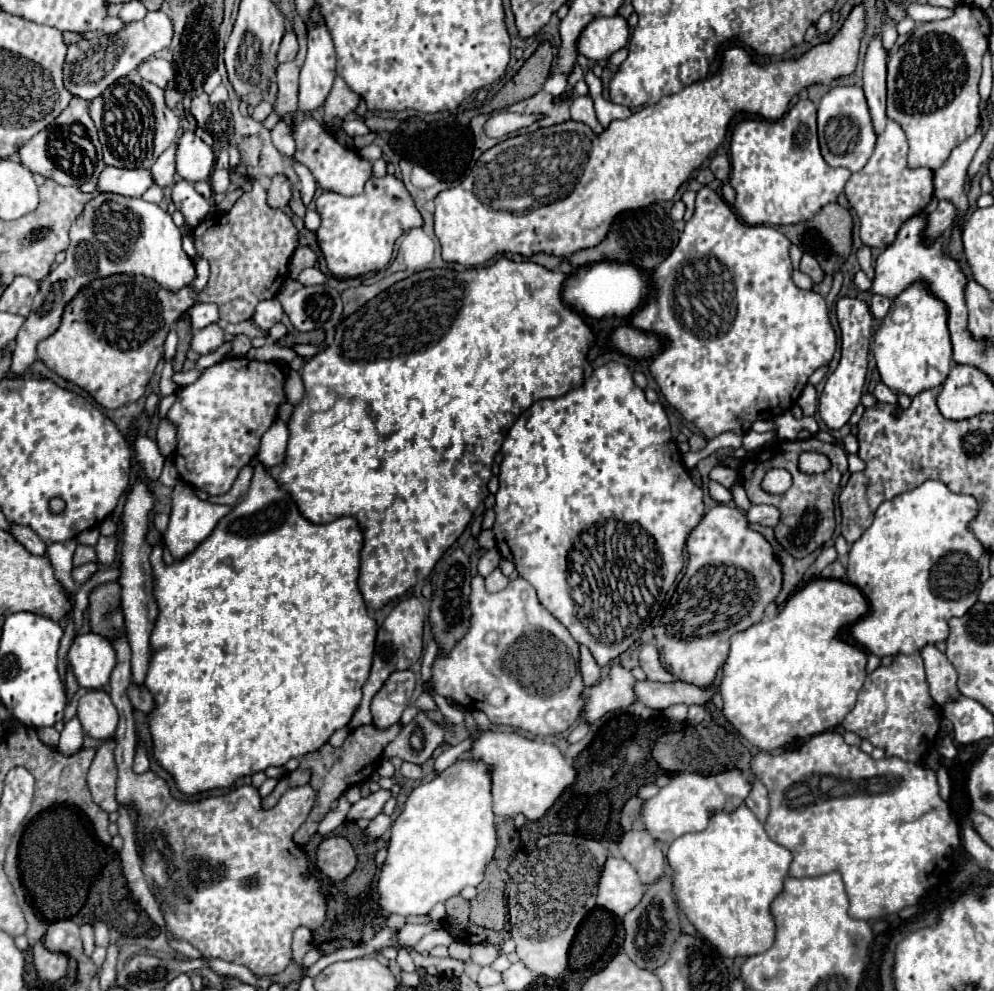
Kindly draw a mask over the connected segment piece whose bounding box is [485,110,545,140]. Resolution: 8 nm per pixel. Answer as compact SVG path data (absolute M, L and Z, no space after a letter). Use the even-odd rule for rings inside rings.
M501 110L501 112L491 114L491 118L485 122L485 134L487 134L489 138L503 140L505 136L517 132L519 128L527 128L527 126L531 126L533 122L539 122L539 120L543 120L543 118L545 118L543 114L527 116L527 114L513 114L513 112Z

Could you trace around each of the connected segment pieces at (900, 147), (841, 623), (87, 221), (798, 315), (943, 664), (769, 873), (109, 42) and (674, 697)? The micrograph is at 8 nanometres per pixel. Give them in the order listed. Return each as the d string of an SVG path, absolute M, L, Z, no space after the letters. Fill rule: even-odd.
M889 120L877 138L869 162L863 170L851 174L845 184L845 196L859 218L861 242L869 248L887 248L895 240L901 224L921 214L933 198L933 172L929 168L911 170L907 166L907 136L897 122Z
M815 578L815 580L809 580L807 584L803 584L795 594L789 596L789 600L785 602L783 610L773 618L773 620L761 620L753 626L749 626L747 630L743 632L737 632L733 638L731 638L731 650L729 650L729 656L723 664L723 678L721 678L721 686L719 686L719 694L723 698L723 716L727 722L733 724L733 728L737 730L739 736L743 736L745 740L749 740L753 746L757 746L759 750L763 752L771 752L771 750L777 750L777 748L783 748L787 742L793 742L793 740L799 740L799 738L807 738L807 736L815 736L815 734L821 734L825 730L833 730L837 728L843 718L851 712L851 708L855 706L855 698L867 678L867 672L865 672L865 664L867 664L867 654L857 648L855 644L847 642L843 638L847 626L851 626L853 622L857 622L859 618L863 618L867 614L867 602L863 598L863 594L849 582L843 582L843 580L829 580L829 578Z
M97 192L85 204L83 214L71 228L71 244L65 262L57 264L51 274L39 282L37 298L33 298L33 310L17 336L11 372L23 374L33 364L37 358L37 344L41 338L47 338L57 330L63 306L79 292L79 288L95 278L121 272L143 274L157 280L167 290L181 290L195 278L195 266L181 248L181 232L165 210L161 210L157 204L145 202L143 198Z
M703 186L697 192L695 212L693 212L691 220L685 224L685 230L681 232L681 238L679 238L675 250L651 274L651 298L647 298L645 306L641 306L631 316L631 326L635 330L651 332L651 334L655 334L663 340L663 346L653 356L649 370L651 370L655 382L659 384L661 392L665 394L667 402L671 406L675 406L685 420L693 422L703 432L703 436L709 438L709 440L723 434L723 432L729 432L729 430L743 436L743 434L749 432L749 428L755 420L775 420L785 410L791 410L791 406L801 396L805 384L809 382L809 376L819 366L829 364L833 354L835 354L835 348L837 348L835 340L837 338L835 338L833 326L829 322L825 300L813 290L801 290L801 288L795 286L795 282L791 278L793 264L791 264L791 258L789 258L789 246L791 246L791 242L773 226L765 226L765 224L763 226L747 226L747 224L743 224L737 218L737 214L733 212L733 208L719 194L715 194L715 190L711 190L709 186Z
M929 644L921 650L921 656L925 660L927 682L929 682L933 700L939 706L945 706L947 702L957 700L961 696L957 690L957 670L945 658L945 654L939 652L933 644Z
M741 804L733 812L713 814L703 832L683 834L669 846L667 852L667 864L673 872L673 894L677 894L681 910L685 912L687 920L697 928L697 932L727 958L747 958L753 954L761 954L773 944L775 922L769 906L783 890L783 880L787 876L791 860L791 852L767 836L763 824L745 804Z
M163 10L147 12L147 16L139 22L125 24L115 36L99 36L99 38L83 38L77 44L67 48L63 74L65 74L65 88L87 102L103 94L115 80L131 74L145 62L149 56L165 50L173 38L173 22Z
M635 682L633 686L635 692L635 700L647 708L653 710L665 710L673 704L699 704L703 706L707 700L713 698L713 690L709 688L697 688L685 682L669 682L669 684L661 684L661 682Z

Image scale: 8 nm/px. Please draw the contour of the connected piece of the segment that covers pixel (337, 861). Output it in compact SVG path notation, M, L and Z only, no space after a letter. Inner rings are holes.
M325 840L317 848L317 868L329 886L343 882L355 868L355 852L347 840Z

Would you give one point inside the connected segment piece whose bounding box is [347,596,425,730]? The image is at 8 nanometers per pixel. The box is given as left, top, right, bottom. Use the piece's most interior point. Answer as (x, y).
(399, 643)

